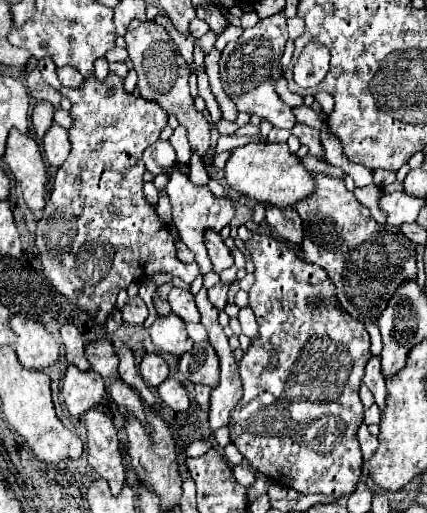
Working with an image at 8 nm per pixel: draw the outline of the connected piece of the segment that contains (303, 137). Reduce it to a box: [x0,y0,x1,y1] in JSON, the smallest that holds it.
[290,124,324,160]

